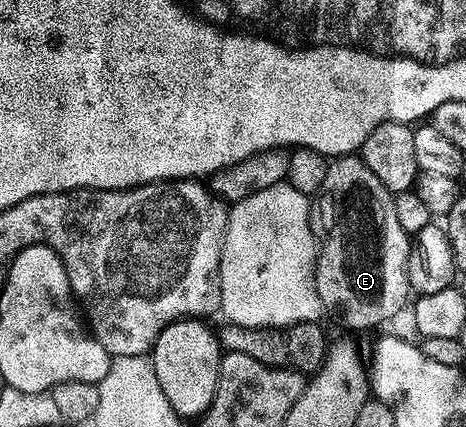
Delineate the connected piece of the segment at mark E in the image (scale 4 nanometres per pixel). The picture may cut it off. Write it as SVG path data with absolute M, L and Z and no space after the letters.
M351 154L331 159L328 174L324 174L324 186L316 197L316 236L320 243L318 263L314 265L316 290L322 299L323 309L335 312L350 328L374 328L390 320L411 299L408 282L408 262L412 238L396 219L394 197L368 170L361 155Z

